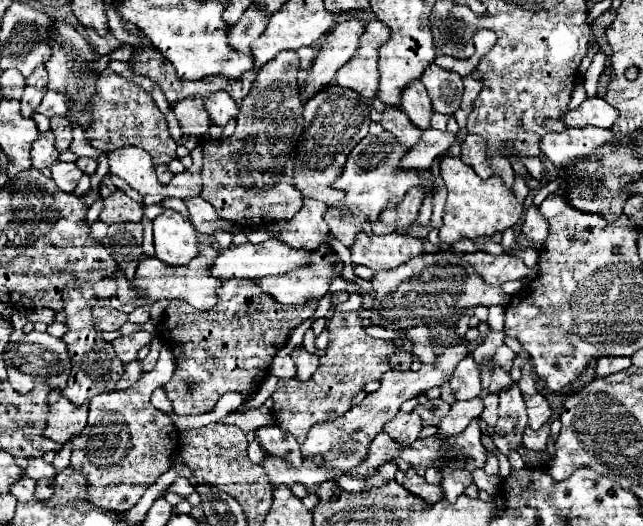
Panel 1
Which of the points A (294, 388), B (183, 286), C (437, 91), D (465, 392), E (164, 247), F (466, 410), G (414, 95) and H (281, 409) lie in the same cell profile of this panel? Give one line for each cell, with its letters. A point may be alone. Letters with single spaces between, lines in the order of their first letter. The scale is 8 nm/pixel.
A H
B
C
D
E
F
G

